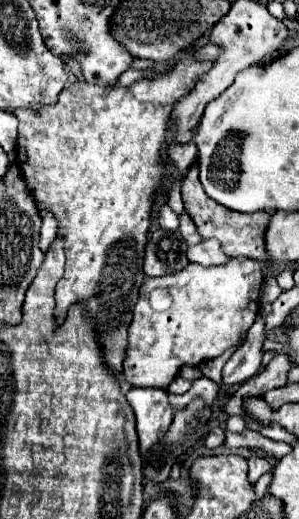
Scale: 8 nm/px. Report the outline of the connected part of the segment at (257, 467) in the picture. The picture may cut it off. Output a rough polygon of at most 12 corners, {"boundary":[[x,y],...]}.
{"boundary":[[250,456],[248,480],[256,480],[270,470],[268,460],[262,456]]}

